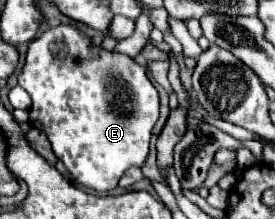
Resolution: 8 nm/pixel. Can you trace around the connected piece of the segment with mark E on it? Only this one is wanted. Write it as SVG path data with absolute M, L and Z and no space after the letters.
M58 25L30 41L26 63L18 75L18 85L32 97L32 105L28 109L30 125L48 135L56 159L64 163L68 173L80 185L96 191L110 191L118 187L120 177L130 167L142 167L146 163L152 127L158 121L158 91L150 83L146 69L132 57L92 47L92 41L80 29Z

